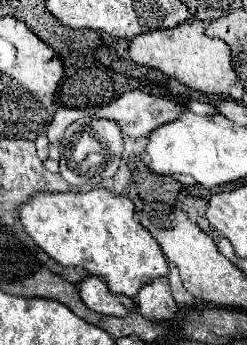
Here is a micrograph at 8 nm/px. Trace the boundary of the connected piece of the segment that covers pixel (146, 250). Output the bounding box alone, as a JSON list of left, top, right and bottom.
[19,189,169,297]

